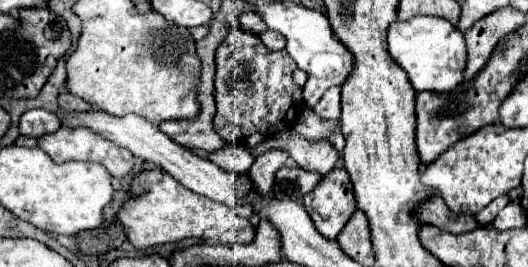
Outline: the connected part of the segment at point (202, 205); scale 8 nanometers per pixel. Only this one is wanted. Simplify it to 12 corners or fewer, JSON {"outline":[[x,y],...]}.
{"outline":[[163,170],[133,176],[119,210],[139,250],[203,238],[251,244],[231,206]]}

